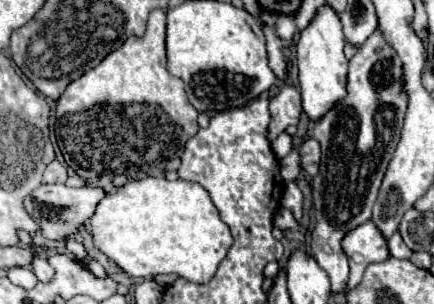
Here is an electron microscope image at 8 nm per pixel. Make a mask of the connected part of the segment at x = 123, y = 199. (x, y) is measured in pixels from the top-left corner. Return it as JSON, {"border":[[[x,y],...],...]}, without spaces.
{"border":[[[152,176],[130,180],[98,204],[90,226],[94,244],[132,278],[178,274],[206,284],[232,246],[230,228],[220,220],[210,194],[200,184],[180,178],[174,182]]]}

